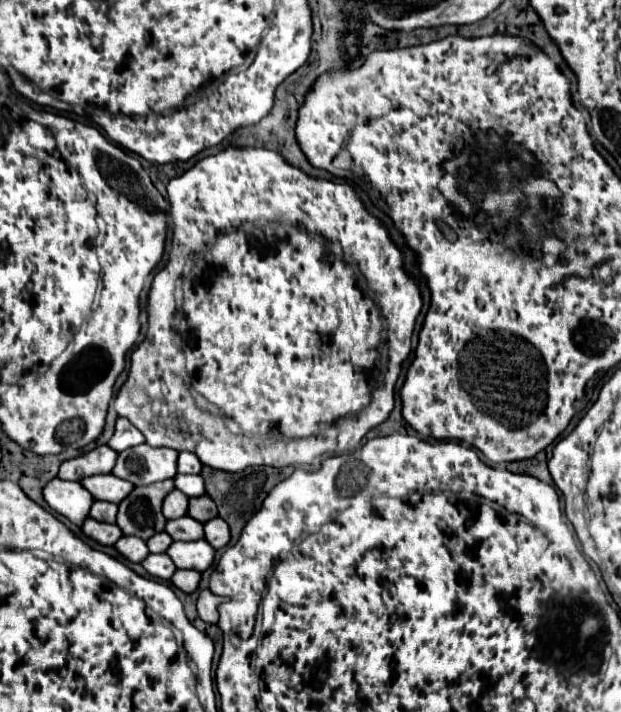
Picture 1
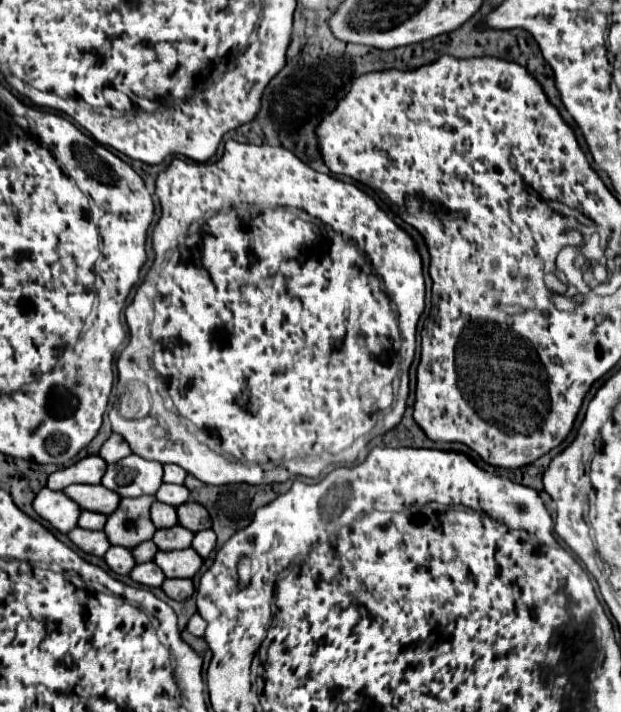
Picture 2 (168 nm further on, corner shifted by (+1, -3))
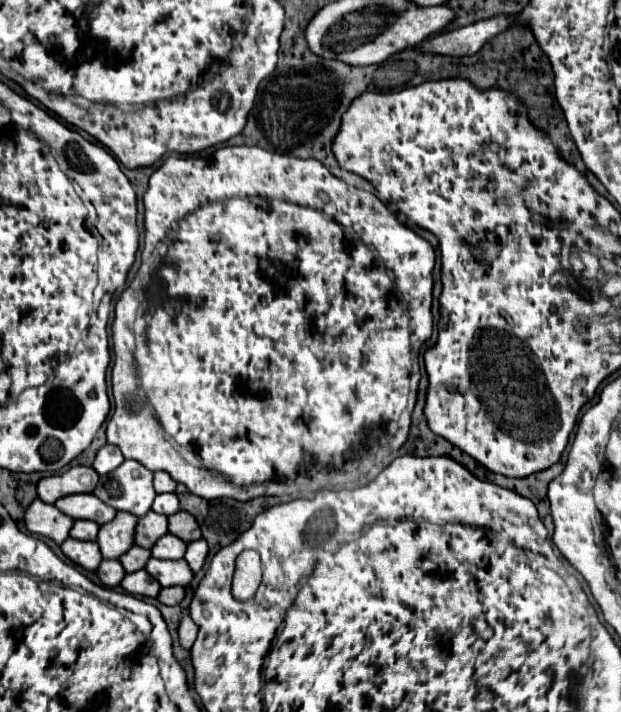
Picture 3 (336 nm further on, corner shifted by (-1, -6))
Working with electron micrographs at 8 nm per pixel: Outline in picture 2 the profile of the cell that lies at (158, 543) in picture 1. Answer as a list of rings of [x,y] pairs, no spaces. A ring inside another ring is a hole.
[[[153,540],[141,542],[141,544],[137,544],[137,546],[131,550],[131,554],[133,554],[133,558],[135,558],[137,564],[141,564],[141,562],[151,562],[153,556],[155,556],[155,552],[157,552],[157,548],[155,548],[155,542],[153,542]]]

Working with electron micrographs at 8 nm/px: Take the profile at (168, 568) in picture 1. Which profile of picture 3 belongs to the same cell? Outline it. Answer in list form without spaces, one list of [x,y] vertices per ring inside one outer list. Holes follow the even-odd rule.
[[[143,569],[125,575],[121,587],[131,595],[141,595],[141,597],[157,597],[161,591],[161,585]]]

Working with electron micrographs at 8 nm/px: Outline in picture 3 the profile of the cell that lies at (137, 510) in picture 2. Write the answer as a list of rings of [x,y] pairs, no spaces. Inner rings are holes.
[[[117,511],[115,519],[101,525],[97,543],[101,547],[103,559],[119,559],[125,551],[133,547],[133,531],[139,519],[127,511]]]

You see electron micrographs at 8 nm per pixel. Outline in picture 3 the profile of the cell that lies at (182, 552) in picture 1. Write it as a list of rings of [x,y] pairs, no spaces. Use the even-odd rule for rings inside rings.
[[[151,557],[145,565],[145,571],[149,571],[161,583],[161,587],[171,587],[171,585],[187,587],[193,579],[193,571],[189,563],[185,563],[185,559],[171,561],[171,559]]]

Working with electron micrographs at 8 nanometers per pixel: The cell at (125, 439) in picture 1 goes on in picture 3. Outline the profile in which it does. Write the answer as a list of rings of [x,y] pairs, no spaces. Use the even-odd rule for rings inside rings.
[[[105,445],[105,447],[101,447],[99,453],[97,453],[95,463],[93,463],[93,469],[95,469],[99,475],[105,475],[105,473],[113,471],[115,467],[119,467],[123,461],[125,461],[125,457],[121,455],[119,447]]]

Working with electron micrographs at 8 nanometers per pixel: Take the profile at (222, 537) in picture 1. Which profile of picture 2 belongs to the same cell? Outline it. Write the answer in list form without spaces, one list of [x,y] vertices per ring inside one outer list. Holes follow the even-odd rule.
[[[213,530],[197,532],[195,538],[193,538],[191,548],[195,548],[195,552],[197,552],[201,558],[207,558],[207,556],[211,554],[211,550],[215,548],[215,532],[213,532]]]

